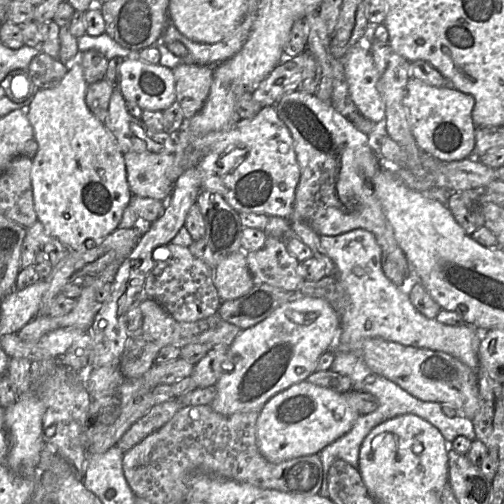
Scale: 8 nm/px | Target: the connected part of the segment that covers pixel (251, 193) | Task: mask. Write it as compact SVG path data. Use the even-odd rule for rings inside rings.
M274 106L263 107L250 119L202 138L206 149L198 169L202 190L220 194L237 213L265 214L290 220L300 180L294 142Z

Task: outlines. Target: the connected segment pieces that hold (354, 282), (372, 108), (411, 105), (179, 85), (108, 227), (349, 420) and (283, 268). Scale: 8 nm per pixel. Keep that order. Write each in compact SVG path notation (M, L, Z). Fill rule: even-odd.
M354 229L336 236L320 236L320 243L329 258L333 261L336 268L336 278L344 287L350 299L348 307L341 316L340 333L333 344L335 359L330 370L347 375L352 381L353 388L355 380L358 382L358 380L366 378L373 373L359 354L360 341L368 338L382 338L405 346L446 352L477 372L479 367L477 352L481 336L485 331L480 332L466 323L454 326L446 325L438 322L436 318L429 319L421 314L411 303L409 293L395 285L384 274L381 265L382 249L370 231Z
M354 45L345 55L344 67L349 93L358 110L375 123L385 123L386 106L377 88L380 77L369 50Z
M409 79L403 105L408 109L408 120L419 148L439 162L473 158L476 126L472 119L475 99L452 86L434 87L422 80Z
M182 63L173 69L176 101L185 119L198 113L210 92L213 66Z
M78 61L70 65L56 87L35 90L30 106L23 107L21 111L27 115L38 144L31 169L33 201L38 221L43 224L47 234L72 250L84 252L100 245L118 228L132 193L127 180L124 154L115 136L91 113L85 103L88 84L82 66Z
M305 380L279 392L262 407L256 423L258 449L272 463L319 454L350 431L359 416L349 403L349 391L339 393Z
M267 237L263 248L245 252L254 286L267 284L287 292L296 292L305 281L299 274L299 262L286 249L284 239Z

